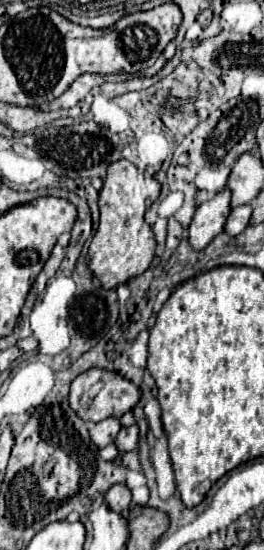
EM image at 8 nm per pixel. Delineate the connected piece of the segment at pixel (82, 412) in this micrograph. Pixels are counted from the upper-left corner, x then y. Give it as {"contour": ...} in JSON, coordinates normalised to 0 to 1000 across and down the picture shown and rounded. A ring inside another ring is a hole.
{"contour":[[[341,671],[311,682],[295,682],[273,693],[265,704],[265,744],[326,769],[364,769],[409,758],[455,762],[477,747],[500,747],[500,740],[530,729],[530,707],[470,689],[462,682],[432,675],[394,675],[394,671]]]}

